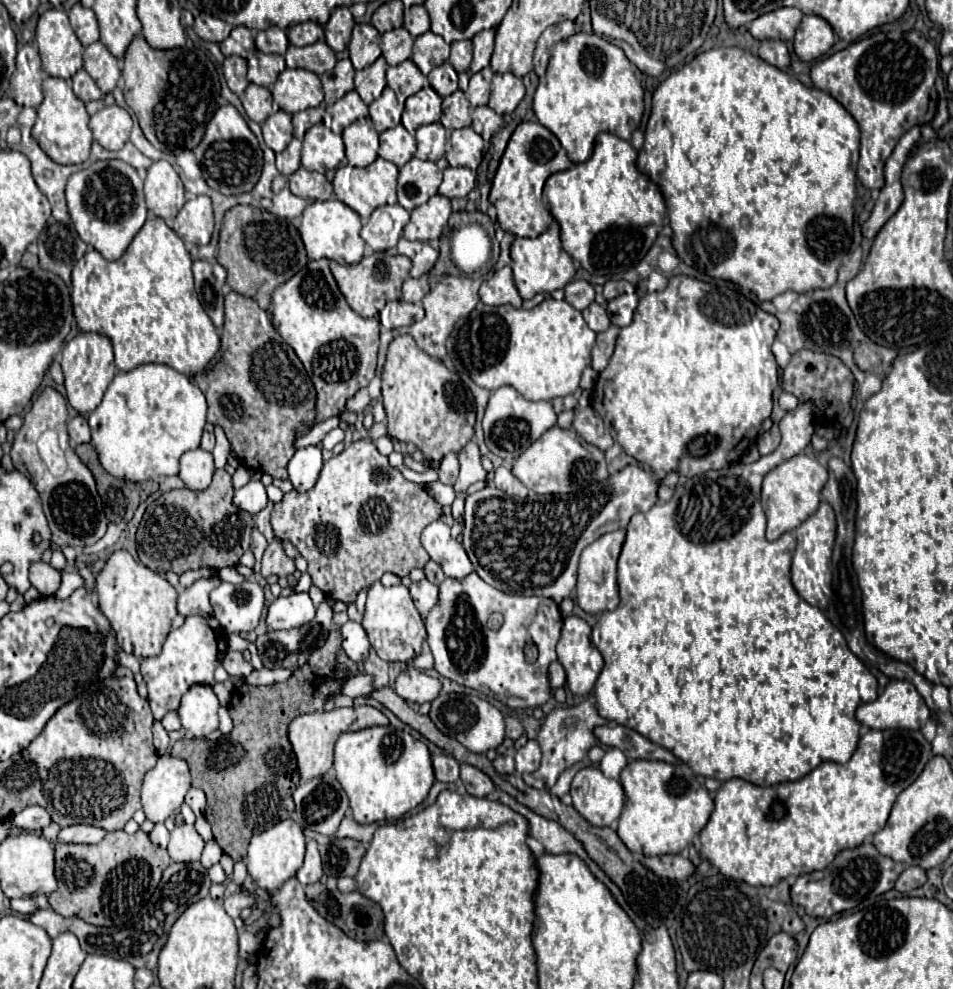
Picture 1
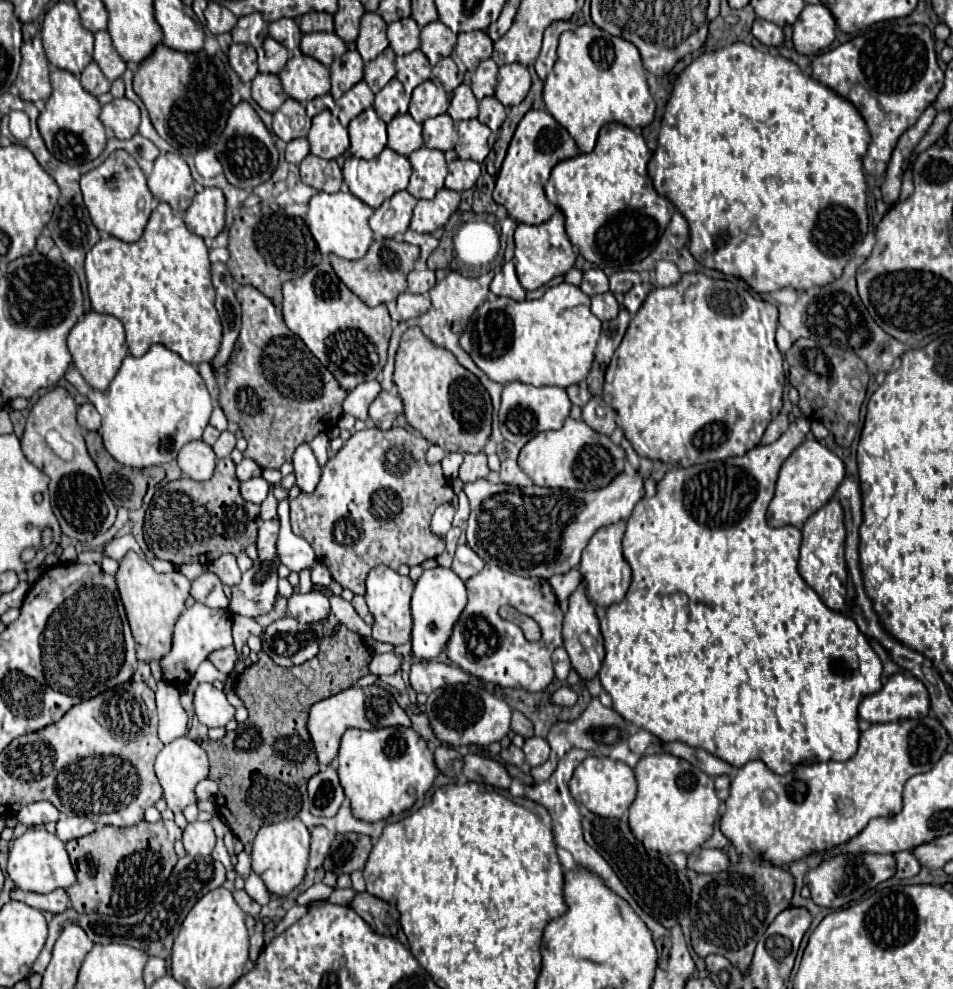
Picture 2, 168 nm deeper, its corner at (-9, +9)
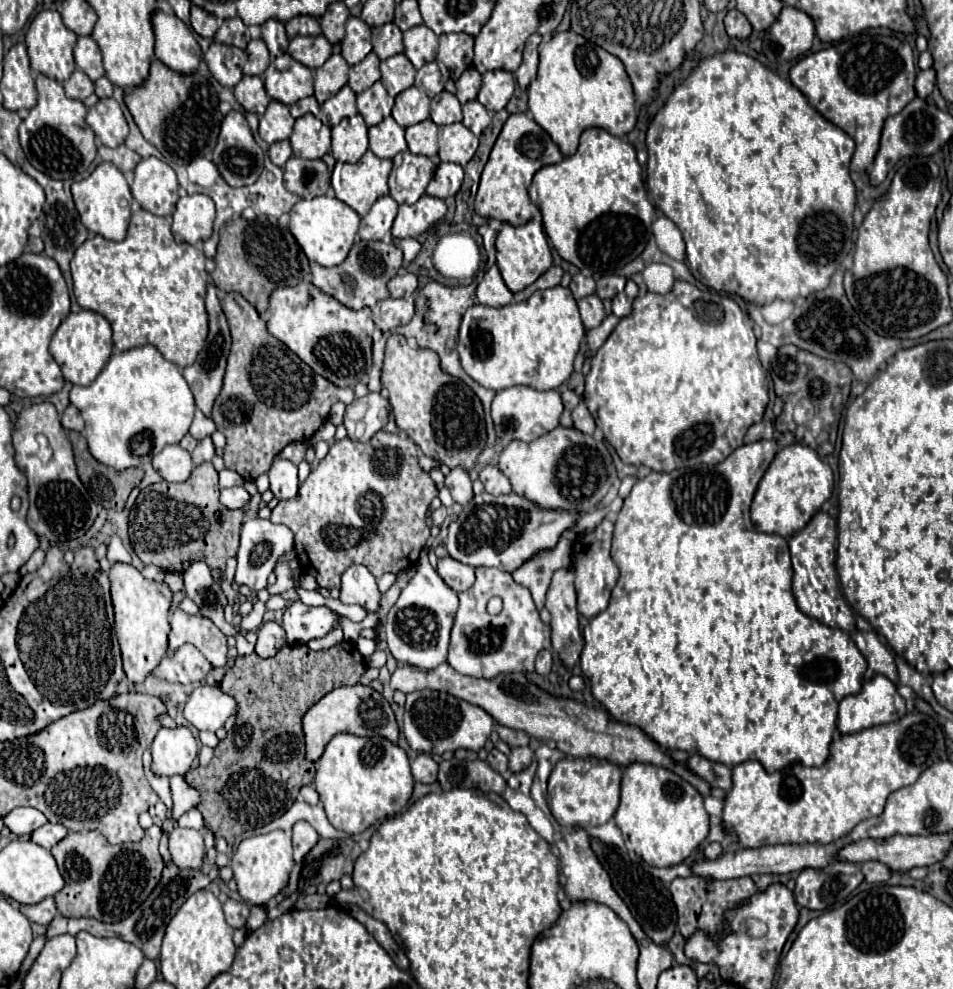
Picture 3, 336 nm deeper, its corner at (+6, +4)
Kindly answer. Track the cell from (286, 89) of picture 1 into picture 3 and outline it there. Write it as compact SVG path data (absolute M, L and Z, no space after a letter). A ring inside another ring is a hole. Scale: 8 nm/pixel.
M284 53L276 57L266 69L264 87L272 99L284 105L292 105L314 93L314 79L306 65Z

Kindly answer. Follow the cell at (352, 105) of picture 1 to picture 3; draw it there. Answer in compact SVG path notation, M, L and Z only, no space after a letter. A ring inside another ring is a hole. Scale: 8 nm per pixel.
M344 85L336 95L332 95L328 101L324 101L320 111L322 111L320 113L322 123L328 127L334 127L344 117L352 117L358 113L356 111L356 93L348 85Z

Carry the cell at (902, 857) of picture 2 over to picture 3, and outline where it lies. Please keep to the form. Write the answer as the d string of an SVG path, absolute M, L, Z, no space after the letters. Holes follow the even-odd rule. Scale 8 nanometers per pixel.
M866 861L860 865L860 869L868 883L882 883L890 879L890 869L880 861Z

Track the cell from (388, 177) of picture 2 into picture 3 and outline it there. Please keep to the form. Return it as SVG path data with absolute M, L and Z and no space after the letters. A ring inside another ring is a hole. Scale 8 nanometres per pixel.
M366 151L358 163L336 162L331 186L336 197L362 217L378 197L388 195L390 171L392 159L380 159L372 151Z

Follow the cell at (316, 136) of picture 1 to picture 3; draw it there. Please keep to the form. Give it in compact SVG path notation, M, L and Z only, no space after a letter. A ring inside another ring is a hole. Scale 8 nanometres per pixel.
M306 113L296 119L290 145L300 159L320 159L330 151L330 127L322 125L312 113Z

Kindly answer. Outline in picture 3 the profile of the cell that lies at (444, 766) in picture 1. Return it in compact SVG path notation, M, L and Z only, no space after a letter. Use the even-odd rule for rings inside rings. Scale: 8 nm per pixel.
M418 755L412 763L412 775L420 783L434 783L438 775L438 763L430 755Z

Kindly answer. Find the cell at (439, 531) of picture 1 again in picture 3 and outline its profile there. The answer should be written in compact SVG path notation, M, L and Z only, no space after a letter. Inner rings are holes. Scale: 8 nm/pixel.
M442 557L438 561L438 575L444 579L444 583L454 589L456 593L462 593L472 587L474 583L474 567L464 565L452 557Z

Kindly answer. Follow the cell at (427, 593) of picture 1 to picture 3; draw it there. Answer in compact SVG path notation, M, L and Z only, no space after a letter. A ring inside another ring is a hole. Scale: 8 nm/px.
M422 551L416 565L416 575L402 589L398 601L386 615L384 637L388 649L400 663L414 665L418 669L434 669L446 661L452 621L458 609L458 595L444 583L444 579L430 567L426 551Z

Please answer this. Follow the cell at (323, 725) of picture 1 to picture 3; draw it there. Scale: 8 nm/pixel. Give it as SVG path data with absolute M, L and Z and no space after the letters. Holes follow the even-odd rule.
M352 685L352 687L338 687L324 695L314 707L308 709L304 715L304 735L306 735L306 759L318 761L324 753L328 741L338 733L352 733L358 737L384 737L392 743L398 741L398 725L388 701L366 685Z

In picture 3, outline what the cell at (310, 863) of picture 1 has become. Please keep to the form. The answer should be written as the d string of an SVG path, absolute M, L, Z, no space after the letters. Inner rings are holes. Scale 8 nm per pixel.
M298 821L292 829L292 843L294 843L294 861L300 863L304 859L304 855L318 843L320 835L316 833L316 829L306 823L306 821Z

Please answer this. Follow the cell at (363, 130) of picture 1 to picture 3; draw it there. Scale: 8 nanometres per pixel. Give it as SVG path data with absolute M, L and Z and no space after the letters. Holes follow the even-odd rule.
M362 115L348 117L332 127L332 157L340 163L356 163L368 149L368 127Z

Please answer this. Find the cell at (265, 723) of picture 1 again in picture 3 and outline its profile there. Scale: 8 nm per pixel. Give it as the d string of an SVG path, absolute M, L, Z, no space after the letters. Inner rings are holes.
M340 641L334 647L320 649L320 651L310 651L306 645L286 645L284 649L280 649L280 653L276 653L276 657L270 659L262 659L256 653L236 659L236 663L226 671L220 683L222 691L238 701L236 725L232 731L228 731L226 739L222 739L214 749L214 757L210 765L196 767L186 775L186 783L198 789L200 793L198 809L204 815L206 827L212 829L214 835L220 835L228 841L228 845L234 845L238 835L274 821L276 817L284 815L292 807L300 787L310 785L314 779L314 763L310 763L304 757L304 733L302 733L304 713L332 689L342 687L346 683L356 685L364 671L366 671L364 657L358 653L356 643L352 641ZM226 777L242 777L250 781L242 781L242 783L230 781L230 785L226 785ZM250 801L252 807L258 807L258 817L266 817L266 819L252 819Z

